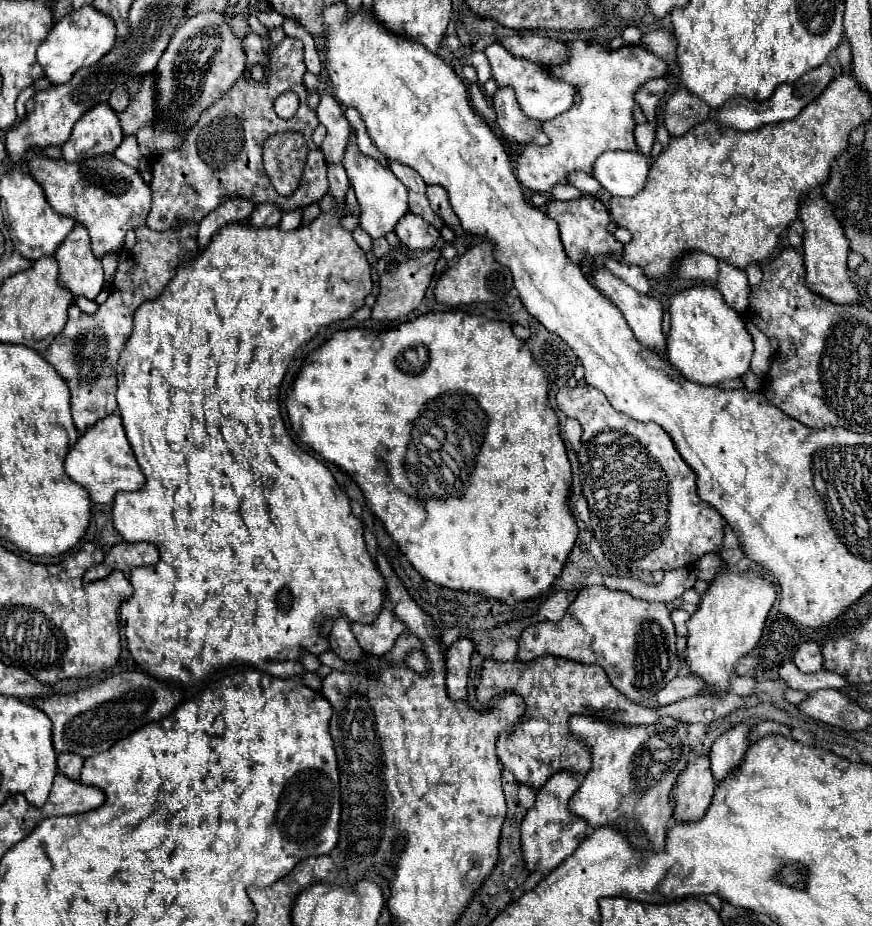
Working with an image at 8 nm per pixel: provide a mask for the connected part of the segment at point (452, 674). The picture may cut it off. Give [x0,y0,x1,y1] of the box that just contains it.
[446,637,474,699]

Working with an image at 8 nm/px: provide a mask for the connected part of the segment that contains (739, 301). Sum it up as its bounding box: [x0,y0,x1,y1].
[716,259,750,313]

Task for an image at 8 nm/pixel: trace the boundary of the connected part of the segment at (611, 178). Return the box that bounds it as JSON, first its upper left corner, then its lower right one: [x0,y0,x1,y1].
[592,151,650,197]

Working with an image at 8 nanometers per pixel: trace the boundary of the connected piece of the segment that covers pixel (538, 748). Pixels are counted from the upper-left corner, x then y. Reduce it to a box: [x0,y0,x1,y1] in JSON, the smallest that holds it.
[476,655,762,789]

